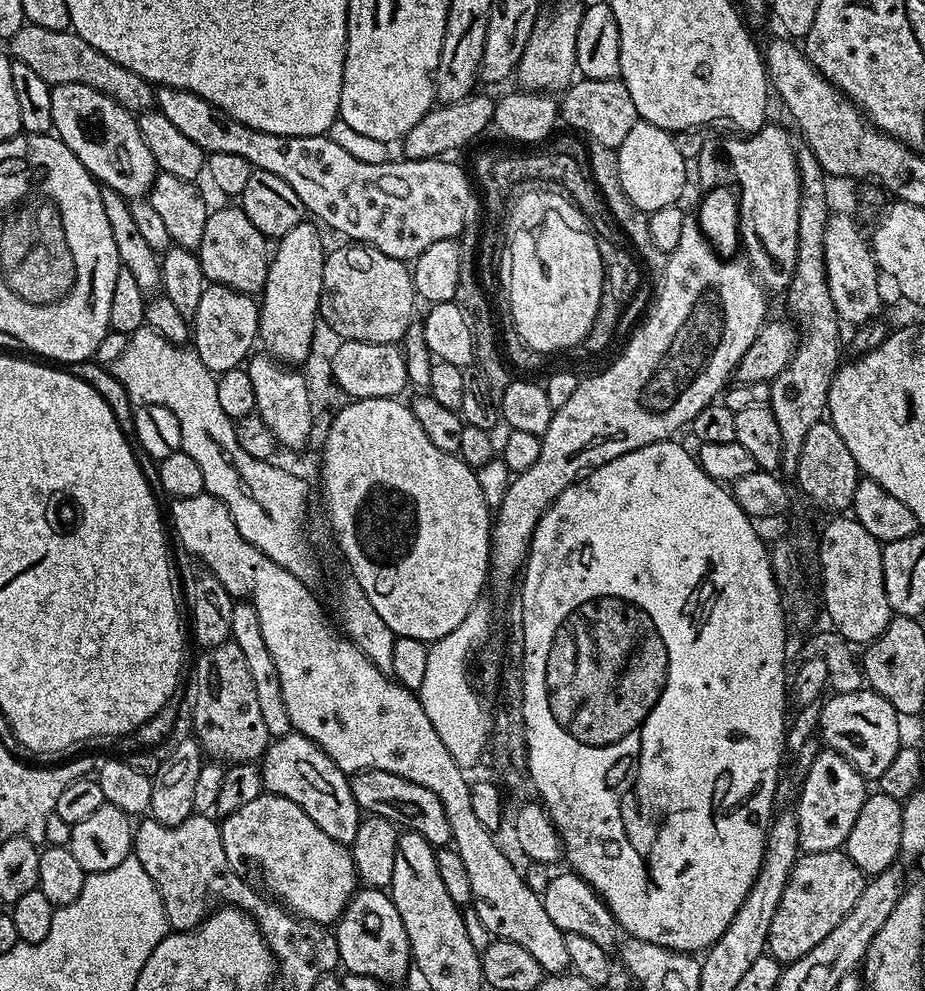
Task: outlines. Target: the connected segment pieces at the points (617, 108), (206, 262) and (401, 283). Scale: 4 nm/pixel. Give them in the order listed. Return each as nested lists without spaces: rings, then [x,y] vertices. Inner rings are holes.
[[[577,79],[563,93],[558,104],[558,116],[576,132],[585,132],[591,142],[602,142],[602,146],[619,149],[626,142],[626,134],[634,130],[638,122],[634,98],[626,90],[623,80],[585,80]],[[564,98],[564,100],[563,100]]]
[[[213,207],[206,218],[206,230],[202,230],[202,242],[198,249],[205,281],[225,284],[239,292],[263,293],[270,259],[268,244],[269,241],[258,230],[258,226],[246,218],[243,208]]]
[[[368,244],[345,245],[325,255],[319,319],[323,323],[325,320],[344,340],[371,344],[400,342],[418,305],[409,265]]]

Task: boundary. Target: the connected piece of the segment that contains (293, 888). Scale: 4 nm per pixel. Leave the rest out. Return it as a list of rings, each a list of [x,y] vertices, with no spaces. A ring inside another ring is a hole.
[[[271,794],[257,796],[252,802],[246,803],[246,806],[223,817],[220,837],[226,858],[239,876],[247,878],[256,886],[264,883],[289,913],[313,926],[335,925],[358,891],[358,875],[351,851],[330,838],[330,834],[318,830],[315,822],[297,804],[290,802],[290,798]]]

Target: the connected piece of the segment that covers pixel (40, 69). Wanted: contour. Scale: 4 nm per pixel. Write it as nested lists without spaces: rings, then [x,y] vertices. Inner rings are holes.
[[[24,23],[10,40],[10,56],[15,62],[26,62],[30,70],[35,70],[47,84],[81,84],[90,86],[90,90],[98,90],[98,94],[106,94],[118,106],[126,111],[139,114],[156,108],[156,88],[142,74],[134,74],[134,70],[126,70],[126,66],[118,66],[114,58],[106,58],[102,50],[94,50],[86,38],[74,31],[46,30],[46,26],[34,26]]]

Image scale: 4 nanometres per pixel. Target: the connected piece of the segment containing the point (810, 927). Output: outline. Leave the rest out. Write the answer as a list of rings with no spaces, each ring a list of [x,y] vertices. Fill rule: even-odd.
[[[847,851],[801,854],[786,882],[786,890],[782,890],[782,902],[778,902],[778,910],[774,910],[767,955],[781,962],[791,962],[810,954],[810,950],[814,950],[814,946],[818,946],[818,942],[822,942],[822,938],[826,938],[826,934],[830,934],[830,930],[850,914],[865,883],[864,871],[854,866]]]

